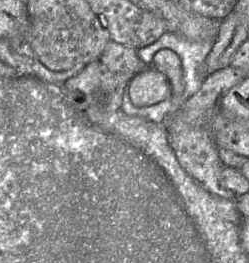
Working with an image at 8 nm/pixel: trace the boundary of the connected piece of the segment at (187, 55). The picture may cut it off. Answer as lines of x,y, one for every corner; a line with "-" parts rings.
217,19
210,20
211,24
205,29
205,35
198,40
166,32
154,43
136,49
137,56
146,67
154,67
153,57
161,49
169,49
178,54
182,62
185,98
197,92
205,80
205,77
199,74
199,68
212,50
221,22

